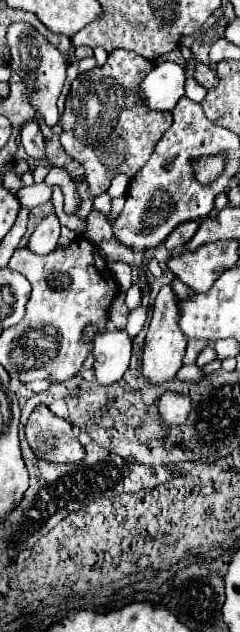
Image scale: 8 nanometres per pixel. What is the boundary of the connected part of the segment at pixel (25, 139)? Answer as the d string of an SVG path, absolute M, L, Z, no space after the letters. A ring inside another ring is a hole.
M31 120L29 124L23 124L21 128L21 144L25 148L25 152L31 158L45 158L45 146L43 146L43 136L39 130L39 124L35 120Z

